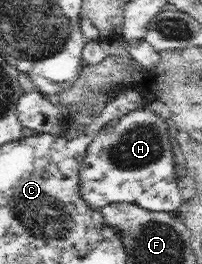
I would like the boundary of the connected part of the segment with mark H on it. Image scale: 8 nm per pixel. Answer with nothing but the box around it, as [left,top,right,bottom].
[79,105,183,212]

